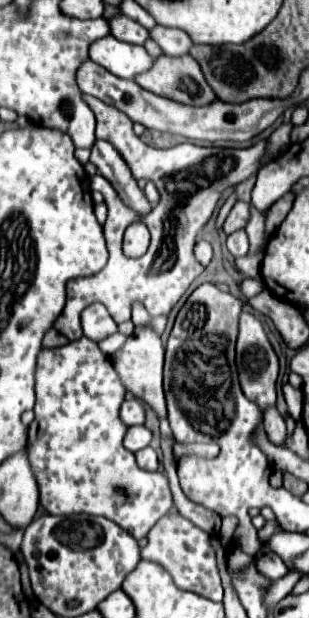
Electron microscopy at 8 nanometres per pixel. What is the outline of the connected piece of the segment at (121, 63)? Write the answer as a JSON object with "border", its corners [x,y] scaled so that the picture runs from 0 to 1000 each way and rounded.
{"border":[[[337,58],[337,65],[311,65],[291,78],[291,97],[337,107],[350,117],[388,126],[440,126],[492,110],[498,94],[472,84],[466,74],[427,74],[414,68],[388,68],[369,58]]]}

